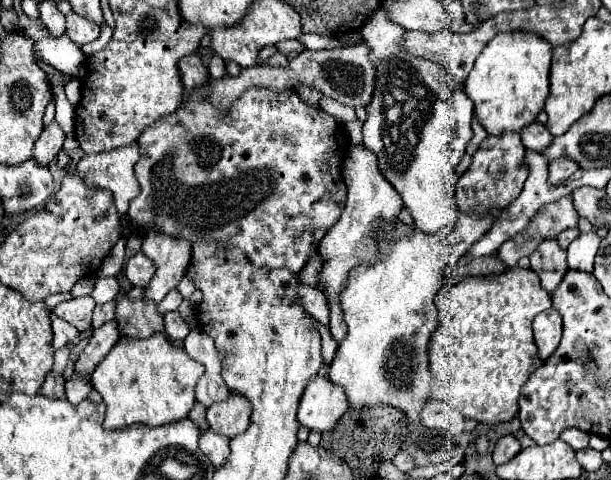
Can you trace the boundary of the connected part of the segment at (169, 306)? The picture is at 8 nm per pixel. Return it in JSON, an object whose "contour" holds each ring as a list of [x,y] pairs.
{"contour":[[[173,288],[173,290],[171,290],[171,292],[167,292],[167,296],[157,304],[159,314],[161,314],[161,316],[165,316],[165,312],[169,312],[169,310],[177,310],[177,308],[181,306],[181,302],[183,302],[183,296],[179,294],[179,290],[177,290],[177,288]]]}

